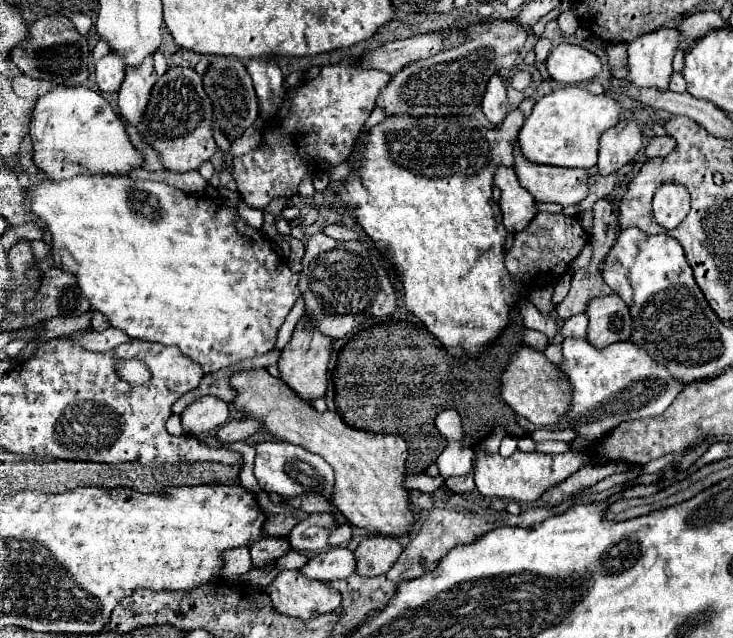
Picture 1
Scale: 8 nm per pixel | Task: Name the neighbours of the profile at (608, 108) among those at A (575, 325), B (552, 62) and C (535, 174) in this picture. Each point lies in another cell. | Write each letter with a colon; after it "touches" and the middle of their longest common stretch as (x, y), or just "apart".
A: apart
B: touches (574, 83)
C: touches (546, 164)

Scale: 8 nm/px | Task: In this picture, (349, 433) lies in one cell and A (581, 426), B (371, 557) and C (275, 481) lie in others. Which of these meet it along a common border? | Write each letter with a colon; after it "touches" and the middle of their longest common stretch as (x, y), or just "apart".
A: apart
B: touches (385, 536)
C: touches (319, 456)

